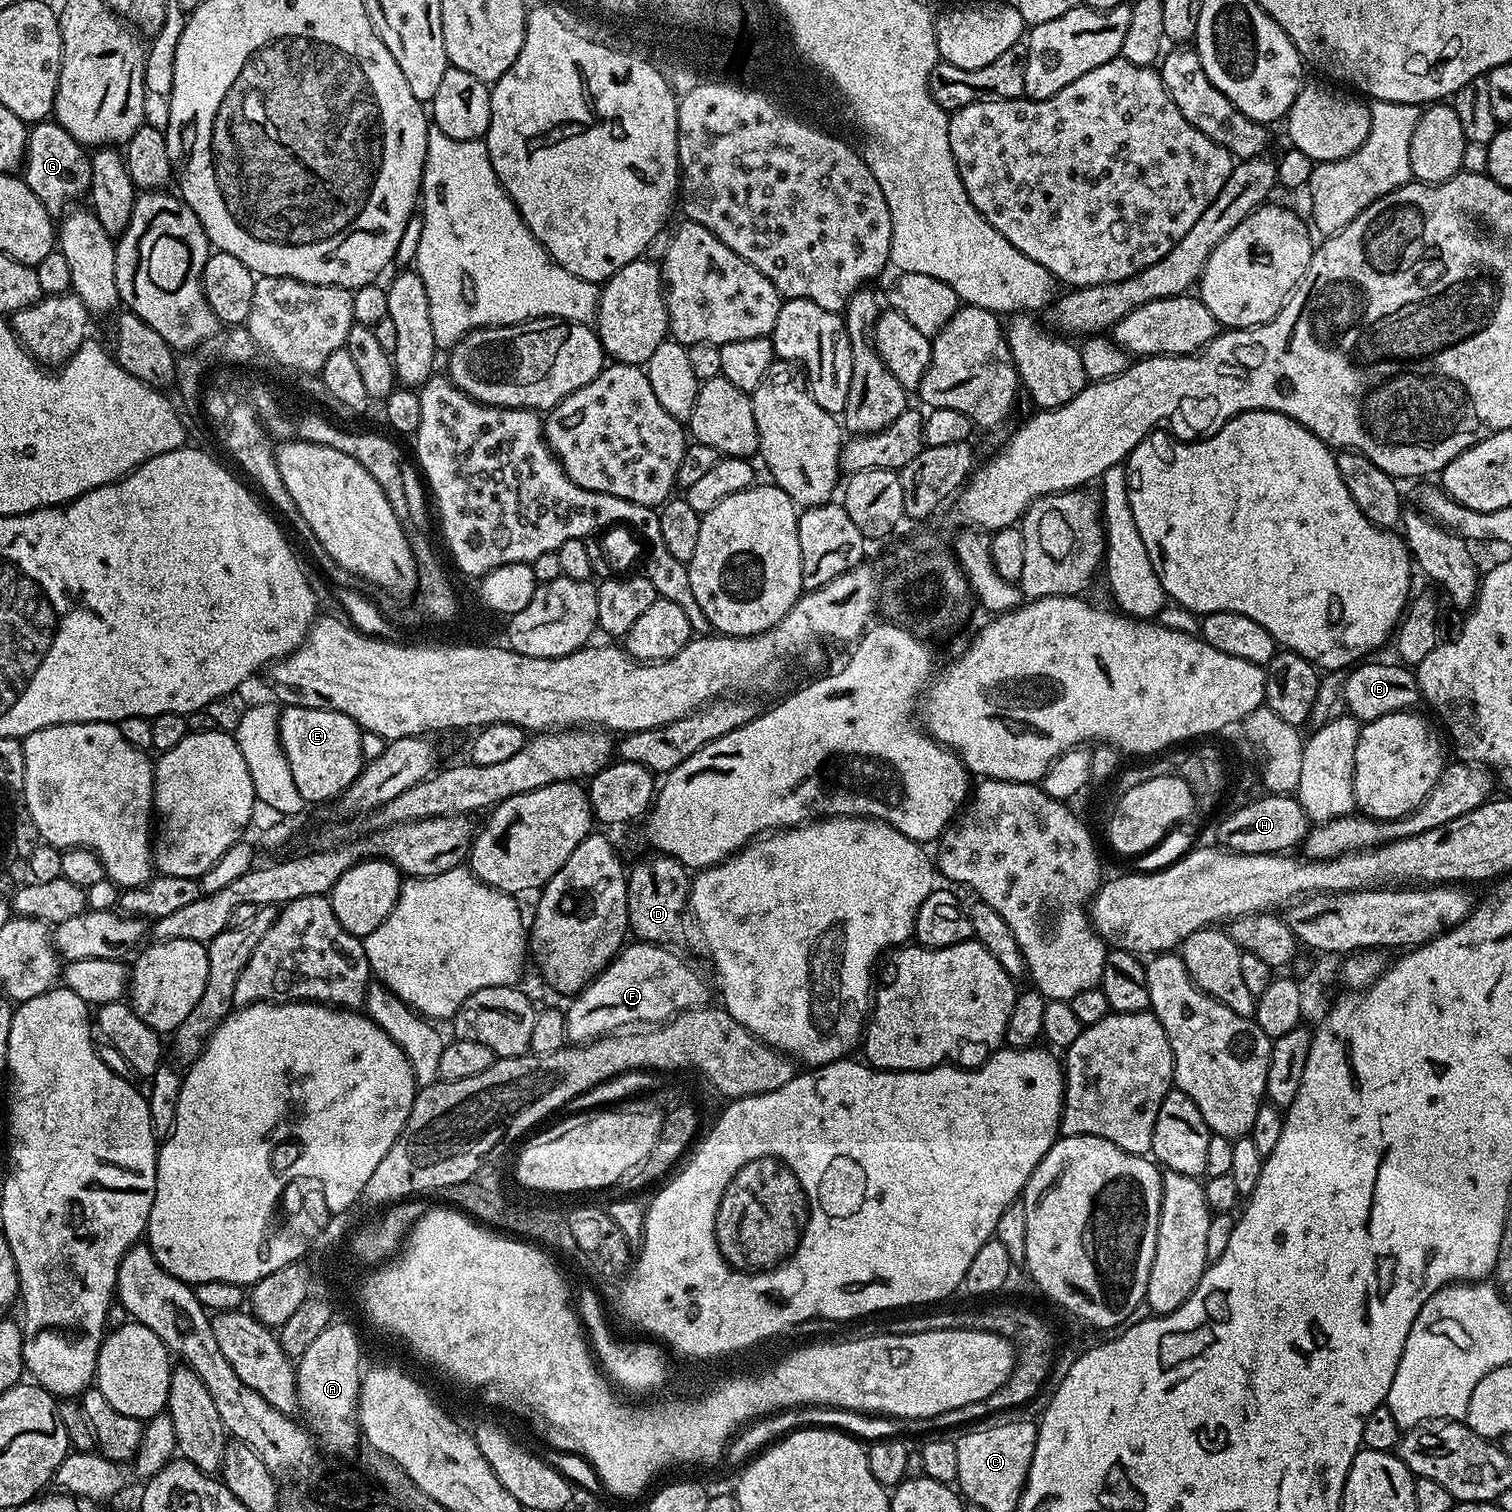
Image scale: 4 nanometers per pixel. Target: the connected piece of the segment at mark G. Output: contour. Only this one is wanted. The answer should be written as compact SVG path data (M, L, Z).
M41 122L29 127L28 149L24 152L22 178L26 186L30 186L34 198L38 198L42 206L46 206L46 210L53 218L63 217L66 210L87 197L91 169L92 157L86 151L85 145L78 143L62 125Z

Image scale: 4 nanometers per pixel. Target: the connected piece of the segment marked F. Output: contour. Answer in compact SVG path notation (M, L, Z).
M630 944L621 947L604 970L571 997L572 1005L566 1008L569 1041L598 1040L633 1026L660 1026L681 1012L709 1003L707 982L676 950L662 944Z

